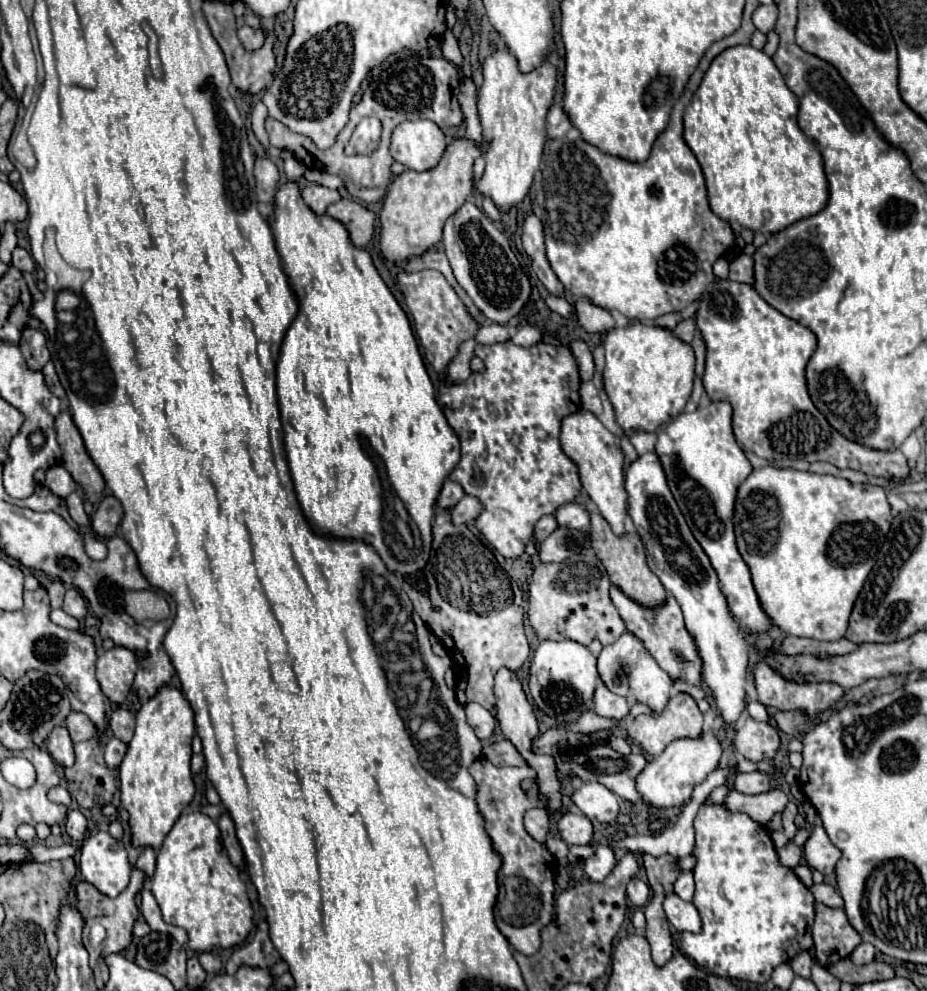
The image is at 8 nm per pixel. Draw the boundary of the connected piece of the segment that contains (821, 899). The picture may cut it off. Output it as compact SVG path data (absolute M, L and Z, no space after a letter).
M820 883L820 885L812 885L810 887L810 891L812 891L812 895L814 895L814 899L818 901L818 903L824 903L824 905L828 905L828 907L844 907L844 901L842 901L842 897L838 895L838 891L832 887L832 885L828 885L828 883Z

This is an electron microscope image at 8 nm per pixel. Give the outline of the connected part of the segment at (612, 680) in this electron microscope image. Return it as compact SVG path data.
M624 633L616 643L606 645L602 649L602 653L598 655L598 671L600 671L602 683L610 691L626 699L632 699L636 703L646 703L646 707L650 707L654 713L662 711L666 703L670 701L672 679L668 677L666 671L658 667L652 655L644 649L644 645L632 633Z

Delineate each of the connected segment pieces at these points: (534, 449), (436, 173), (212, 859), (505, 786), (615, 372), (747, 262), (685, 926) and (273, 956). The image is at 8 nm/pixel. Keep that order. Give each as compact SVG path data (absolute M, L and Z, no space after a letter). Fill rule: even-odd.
M506 341L506 343L494 343L494 345L476 345L476 351L474 351L476 357L482 359L484 363L484 371L472 371L472 375L466 379L466 381L460 381L460 383L450 383L448 377L444 375L440 379L440 389L438 389L438 403L450 423L450 427L456 431L460 443L462 443L462 459L460 463L454 467L454 471L450 473L450 481L458 481L464 489L466 495L472 495L476 499L480 499L482 503L482 513L478 515L476 519L476 529L498 549L500 555L504 557L512 557L516 559L526 543L532 539L532 529L536 525L536 521L542 517L542 515L550 515L554 513L560 505L566 505L570 501L576 499L576 495L580 493L582 485L580 485L580 477L578 477L578 469L576 465L564 455L564 451L560 449L560 441L558 441L558 435L560 435L560 419L578 411L580 409L580 395L578 395L578 387L580 387L580 377L578 377L578 365L572 357L572 353L568 351L568 347L562 347L562 345L550 345L550 343L538 343L538 345L532 345L532 347L518 347L514 345L512 341Z
M454 137L440 163L430 171L408 169L394 177L386 191L384 207L380 211L380 249L390 261L406 261L418 257L442 241L444 221L474 193L474 161L482 155L484 147L468 137Z
M200 811L182 813L170 833L164 839L160 853L156 853L156 873L152 875L152 895L156 897L162 917L166 923L186 929L190 937L190 949L194 951L210 951L216 953L220 949L230 949L242 945L250 935L252 923L252 907L246 895L246 885L240 879L240 871L230 863L222 843L218 825Z
M476 759L470 767L470 775L474 777L476 785L478 785L478 805L480 811L486 819L486 831L492 837L494 849L502 855L504 863L502 869L498 871L498 885L500 885L500 895L498 895L498 905L496 905L496 925L498 929L504 933L504 937L508 939L508 943L518 949L524 955L534 955L540 947L540 929L552 921L554 917L554 863L556 859L550 855L550 851L546 849L546 845L534 841L528 831L524 829L524 813L532 807L536 807L538 799L536 799L536 775L530 767L494 767L488 759ZM532 777L534 779L534 797L530 799L522 787L520 781Z
M634 323L626 329L612 329L604 337L604 389L616 413L616 423L630 437L636 431L654 433L666 425L672 415L680 415L692 393L694 351L688 343L646 323Z
M746 253L736 255L730 261L730 279L738 281L738 283L752 283L754 281L754 271L752 271L752 257Z
M672 893L664 899L664 911L666 911L668 921L678 931L698 933L702 929L702 921L700 921L700 915L698 915L696 907L692 903L686 903L686 901L678 899L676 893Z
M266 921L258 923L254 941L248 945L242 945L240 949L236 949L232 953L232 957L228 959L226 971L234 973L240 965L252 965L252 967L270 967L278 961L278 951L274 949L270 937L268 937L268 925Z

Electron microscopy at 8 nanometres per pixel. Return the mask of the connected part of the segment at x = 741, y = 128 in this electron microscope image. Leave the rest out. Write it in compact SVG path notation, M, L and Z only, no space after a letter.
M734 45L734 47L728 47L726 51L722 51L720 55L716 55L712 59L712 63L710 63L704 79L700 81L698 91L692 97L692 103L684 111L684 141L692 149L694 157L698 159L698 163L702 167L702 173L704 173L704 179L706 179L706 189L708 189L710 209L720 219L724 219L724 221L736 221L742 227L752 229L754 233L770 235L770 233L782 231L784 227L788 227L788 225L792 225L792 223L796 223L796 221L800 221L804 217L810 217L810 215L818 213L826 205L826 201L828 201L828 181L826 181L826 175L824 175L822 157L820 157L818 149L814 147L814 143L798 127L796 113L798 113L798 99L796 99L796 95L788 89L788 85L786 85L784 77L780 75L778 67L774 65L774 61L764 51L760 51L760 49L752 47L752 45Z

